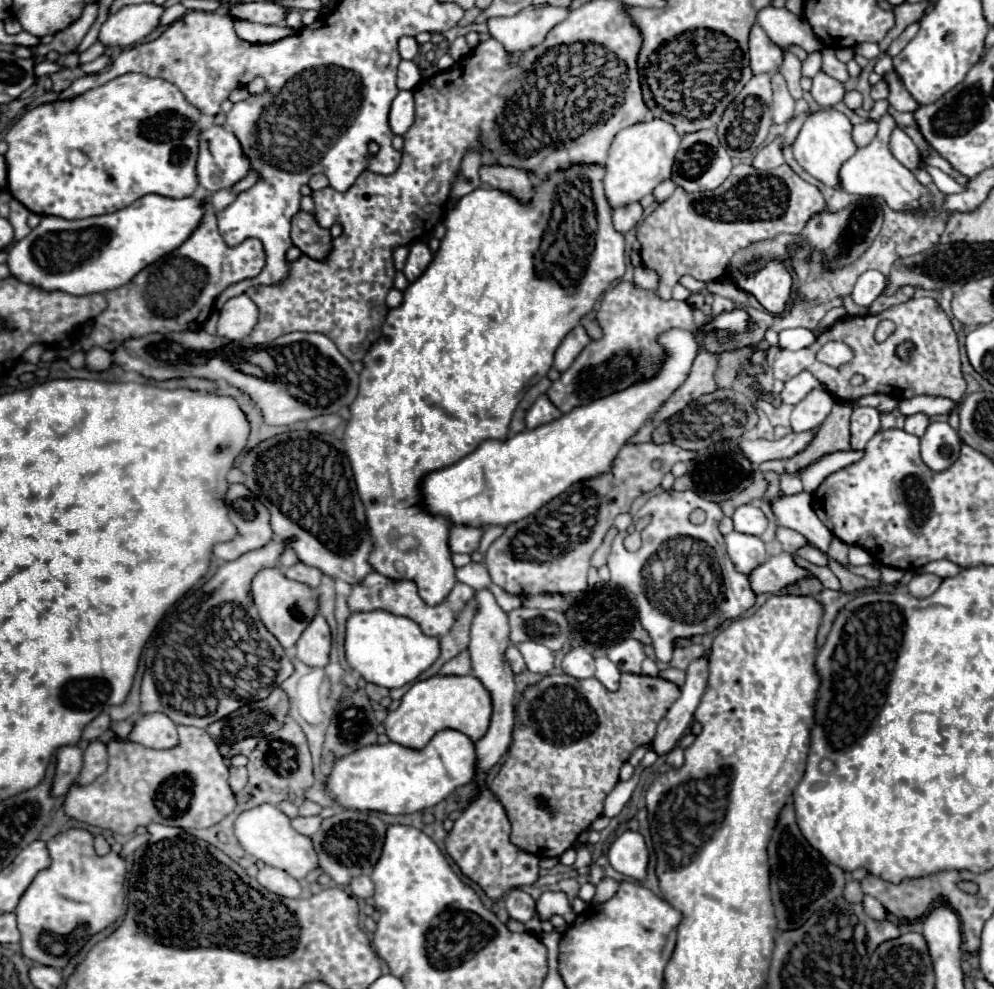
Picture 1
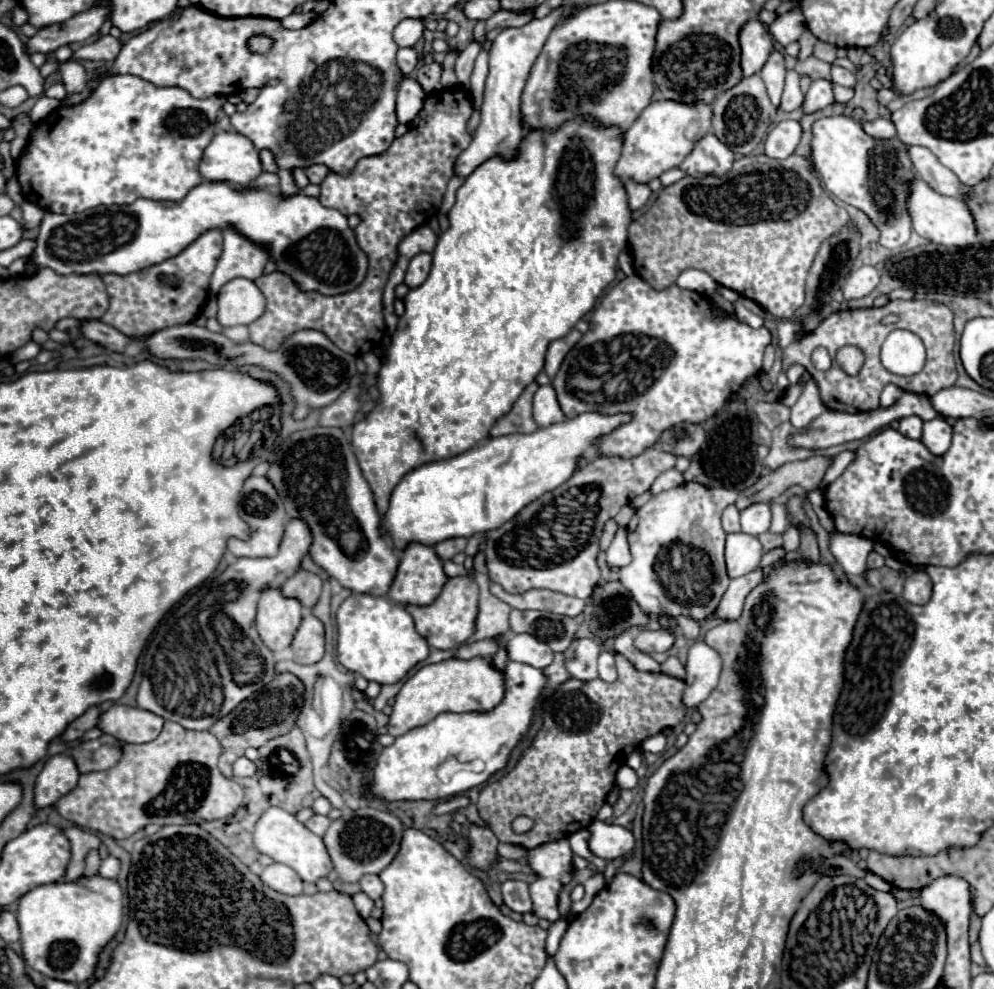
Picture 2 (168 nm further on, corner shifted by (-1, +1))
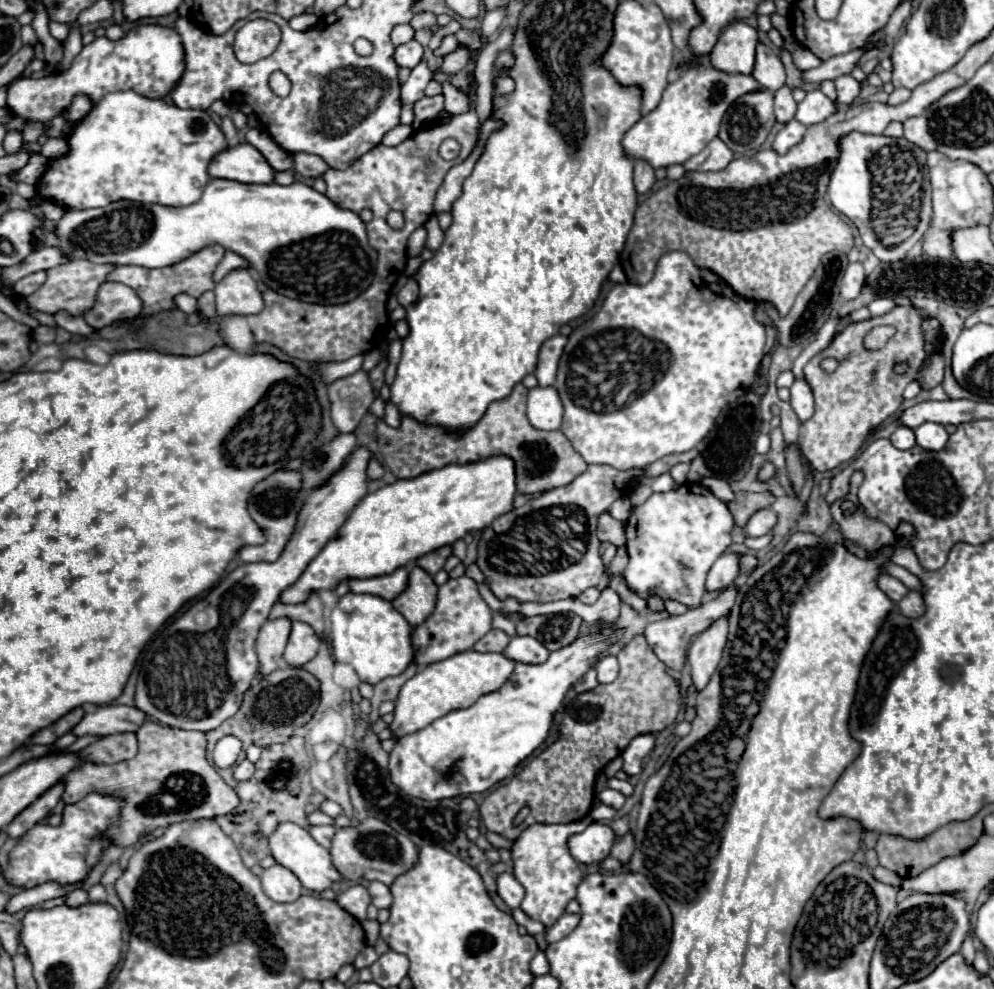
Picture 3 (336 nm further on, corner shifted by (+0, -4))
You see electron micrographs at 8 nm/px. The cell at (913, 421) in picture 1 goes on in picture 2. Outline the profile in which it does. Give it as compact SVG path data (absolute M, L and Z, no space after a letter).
M917 415L903 417L903 419L901 419L901 427L899 427L899 431L901 431L905 437L919 439L921 433L923 433L923 419L917 417Z

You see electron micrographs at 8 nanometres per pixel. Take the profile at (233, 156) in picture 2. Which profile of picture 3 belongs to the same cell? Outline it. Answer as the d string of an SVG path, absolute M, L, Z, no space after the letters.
M240 144L220 152L208 168L212 178L226 178L244 184L270 184L274 182L274 168L250 144Z

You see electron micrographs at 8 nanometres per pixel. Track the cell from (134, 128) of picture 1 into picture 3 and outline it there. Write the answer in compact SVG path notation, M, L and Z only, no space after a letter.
M132 90L112 92L102 98L68 134L68 154L50 160L48 170L38 182L38 194L64 206L66 210L84 210L106 206L116 200L136 200L144 204L164 206L190 206L200 200L204 186L208 184L210 160L228 148L222 130L204 110L182 110L164 100L150 100Z

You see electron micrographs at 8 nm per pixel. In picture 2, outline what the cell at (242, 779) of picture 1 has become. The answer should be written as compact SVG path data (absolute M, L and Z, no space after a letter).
M239 757L235 763L233 763L233 775L239 779L239 777L251 777L255 773L255 763L249 761L247 757Z

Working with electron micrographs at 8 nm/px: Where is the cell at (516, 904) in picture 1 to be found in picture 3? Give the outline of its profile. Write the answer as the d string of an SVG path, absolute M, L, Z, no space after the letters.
M504 872L496 878L496 884L498 884L498 896L506 902L506 906L518 908L520 902L524 900L524 888L520 886L520 882L512 874Z

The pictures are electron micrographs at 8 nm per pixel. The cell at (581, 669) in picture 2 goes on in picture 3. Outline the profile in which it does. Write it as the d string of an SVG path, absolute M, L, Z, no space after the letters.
M592 668L592 670L588 670L588 672L584 674L584 678L582 678L580 682L576 682L576 684L574 684L574 690L576 690L578 694L582 694L582 692L588 692L588 690L592 690L592 688L596 688L596 686L598 686L596 670Z

